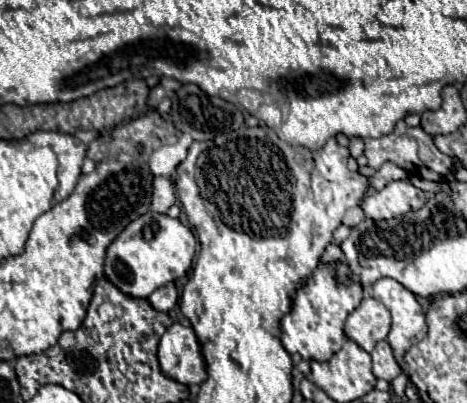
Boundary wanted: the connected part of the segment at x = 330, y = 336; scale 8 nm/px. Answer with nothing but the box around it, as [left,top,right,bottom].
[280,259,362,361]

